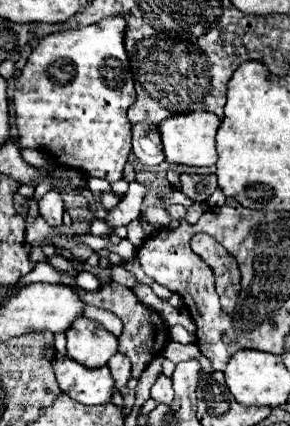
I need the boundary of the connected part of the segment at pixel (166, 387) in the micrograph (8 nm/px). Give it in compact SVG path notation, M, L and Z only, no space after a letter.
M164 373L158 375L156 383L152 385L152 399L156 399L158 403L170 403L174 397L174 391L172 391L172 379L166 377Z

